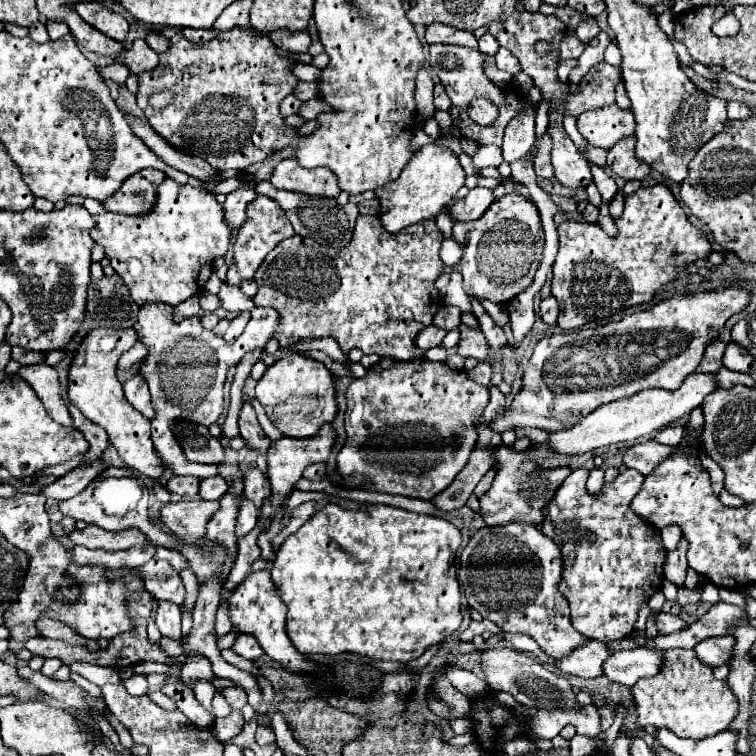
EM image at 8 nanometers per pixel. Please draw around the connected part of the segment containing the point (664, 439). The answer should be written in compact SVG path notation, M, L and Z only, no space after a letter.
M670 425L666 429L662 429L660 433L656 433L656 441L660 443L666 443L666 445L678 445L684 437L684 427L678 427L678 425Z

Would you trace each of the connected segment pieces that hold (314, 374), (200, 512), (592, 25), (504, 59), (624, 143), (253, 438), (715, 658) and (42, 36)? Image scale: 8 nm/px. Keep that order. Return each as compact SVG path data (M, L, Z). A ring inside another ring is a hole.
M292 353L270 365L255 387L255 397L266 411L276 411L274 425L288 437L312 437L324 423L336 417L334 381L324 363Z
M178 501L162 507L160 521L184 541L196 541L204 537L206 525L220 509L218 501Z
M588 17L588 19L584 19L578 27L576 27L576 35L584 41L584 43L588 43L592 37L596 37L600 33L600 27L598 27L598 23L596 23L596 19L592 19L592 17Z
M500 47L498 53L496 53L496 65L498 65L498 69L508 71L510 75L514 75L514 73L520 71L520 63L518 63L518 59L516 59L508 49L504 49L504 47Z
M630 135L630 137L624 137L622 141L618 141L608 151L608 167L626 181L632 181L632 179L642 181L650 173L650 167L644 165L644 161L638 161L638 157L634 153L634 145L636 145L636 137Z
M248 401L242 403L238 427L240 427L240 435L246 439L246 443L248 443L250 447L254 447L254 449L258 449L258 451L268 451L270 441L264 437L260 425L258 425L254 407L252 407Z
M724 635L724 637L710 637L710 639L700 641L694 647L694 651L698 653L698 657L704 665L718 667L718 665L730 661L732 647L734 647L734 637Z
M36 21L36 23L30 27L30 37L32 37L34 41L38 41L38 43L48 43L48 41L50 41L48 31L46 31L46 27L44 27L40 21Z

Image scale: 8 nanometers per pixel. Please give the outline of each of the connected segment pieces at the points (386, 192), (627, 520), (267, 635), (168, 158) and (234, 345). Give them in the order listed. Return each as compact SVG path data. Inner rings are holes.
M438 143L424 145L414 157L408 161L406 169L398 175L398 181L390 181L390 185L382 185L376 189L376 197L380 199L380 219L386 231L398 233L422 219L436 217L446 205L450 205L454 193L464 185L466 173L458 161L458 155L448 149L440 147Z
M584 467L574 469L572 475L566 477L554 499L548 503L546 521L540 529L544 535L552 537L562 549L564 577L560 581L560 591L570 603L570 619L574 629L586 635L588 639L608 643L612 639L622 639L632 632L638 619L638 609L646 605L646 601L662 587L662 565L666 559L666 549L660 539L660 531L638 515L634 515L630 509L630 501L638 495L644 475L632 469L624 469L612 483L606 483L600 495L596 497L586 491L586 479L588 469Z
M256 571L250 573L240 585L238 589L228 597L230 601L230 617L234 627L238 627L240 633L248 633L254 635L256 641L260 643L260 647L264 649L264 653L274 659L280 661L282 667L290 669L290 671L302 671L302 673L310 673L316 669L316 665L312 661L306 661L304 655L300 655L292 645L290 639L286 637L286 629L284 629L284 621L286 621L286 605L280 599L280 593L270 577L270 571Z
M132 117L130 127L132 127L134 135L138 135L166 165L170 165L178 171L184 171L202 181L208 181L208 179L218 181L216 169L210 167L206 161L202 161L202 157L194 157L192 153L186 153L186 151L174 149L172 145L166 145L166 141L162 141L162 137L158 137L158 133L154 133L154 129L150 129L150 125L142 123L138 117Z
M162 303L144 305L144 307L140 307L136 323L134 323L138 339L148 347L148 355L146 355L142 367L140 367L140 373L148 381L148 387L150 387L150 393L152 393L152 405L156 407L156 415L152 419L154 447L160 453L162 463L168 469L172 469L174 475L194 475L194 477L200 477L200 479L202 477L214 477L214 475L218 475L218 465L202 465L202 463L188 461L184 457L178 441L174 439L174 433L170 431L170 423L174 419L188 419L188 421L194 421L194 423L210 425L220 417L220 413L222 413L222 389L224 389L224 379L226 379L230 365L236 365L246 353L266 347L266 343L274 337L276 329L278 329L278 311L270 309L270 307L254 307L250 323L246 325L244 333L234 341L226 341L226 339L218 337L214 331L202 329L200 317L188 317L182 323L174 323L172 311L174 309L170 305L162 305Z

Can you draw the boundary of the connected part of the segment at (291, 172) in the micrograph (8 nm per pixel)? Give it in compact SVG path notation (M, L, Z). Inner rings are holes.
M294 157L284 159L276 165L270 183L278 189L288 189L288 191L300 191L306 195L320 195L320 197L338 197L338 179L330 169L306 169L298 165Z

